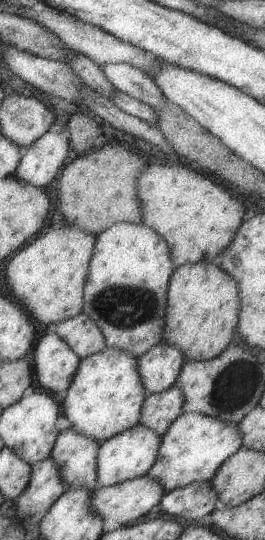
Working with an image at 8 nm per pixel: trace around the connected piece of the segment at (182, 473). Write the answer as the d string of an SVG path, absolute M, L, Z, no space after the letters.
M183 412L161 436L156 462L147 475L157 480L166 493L190 483L210 482L221 464L242 446L237 425L229 425L200 413Z

